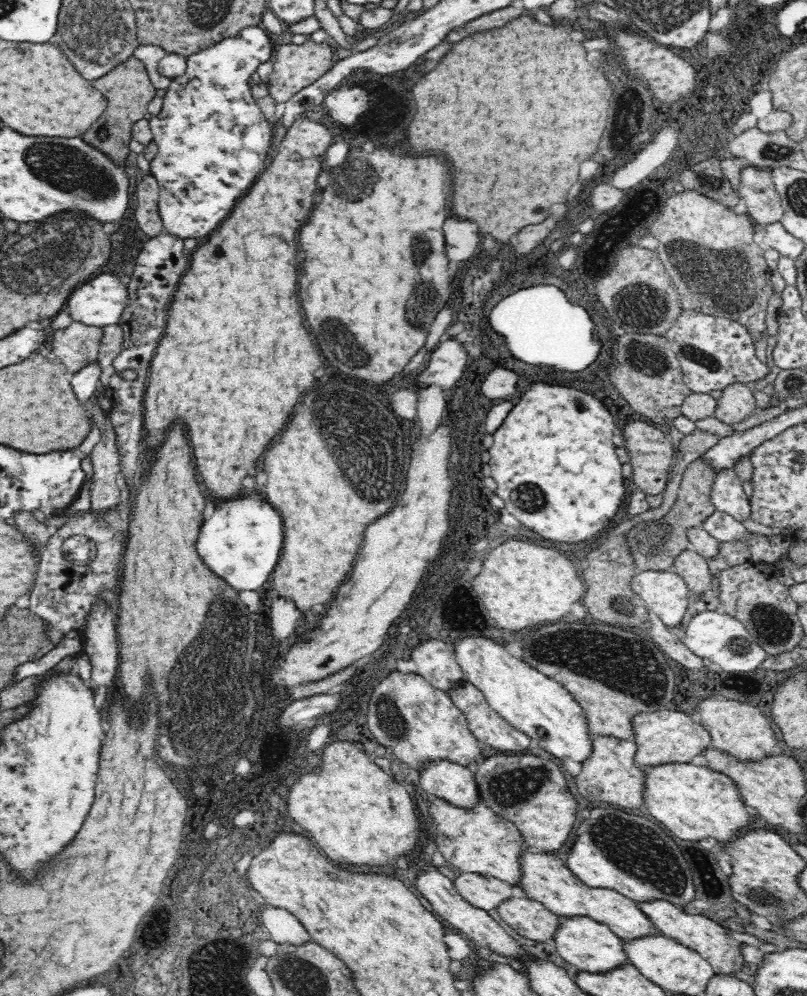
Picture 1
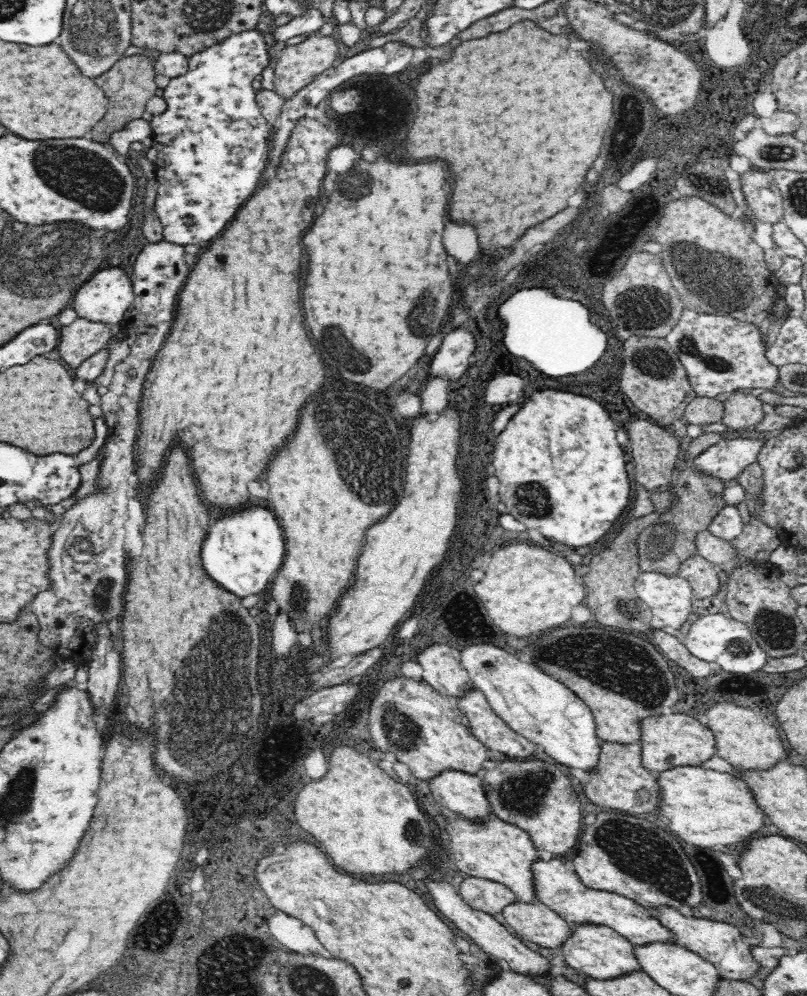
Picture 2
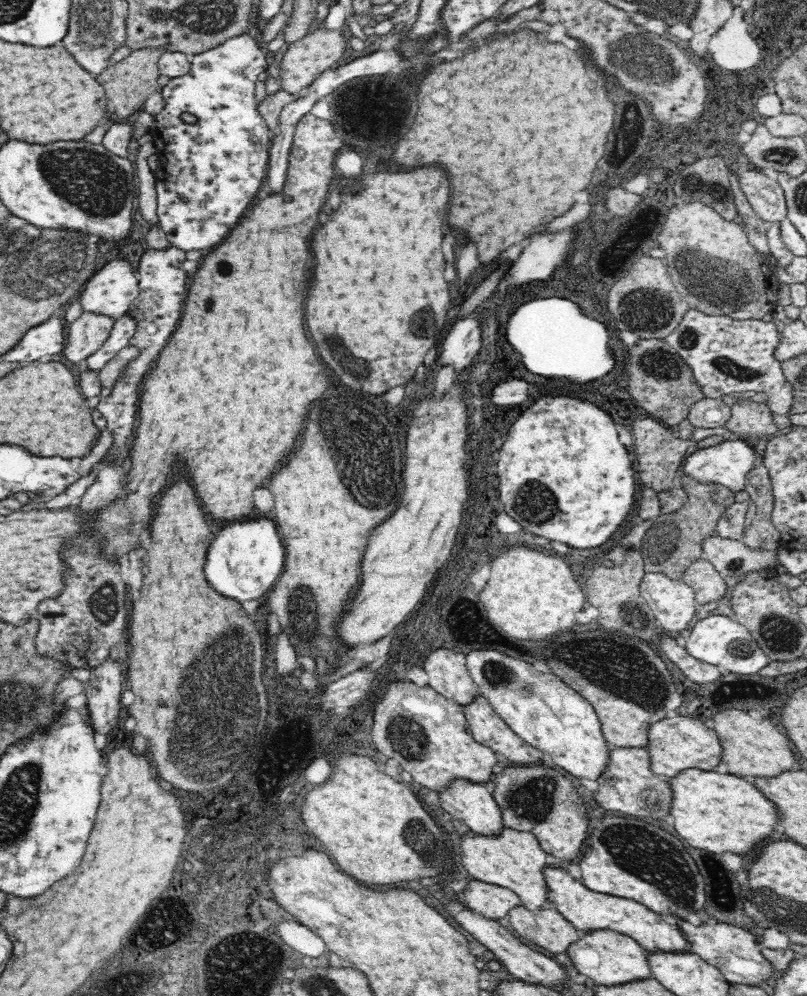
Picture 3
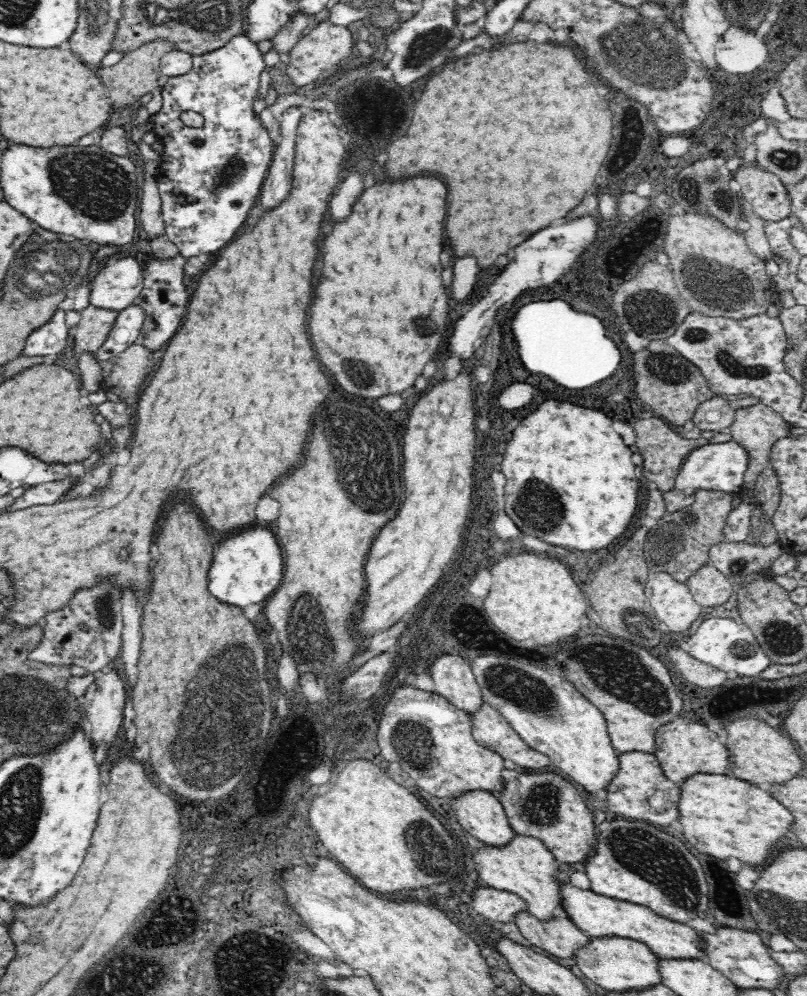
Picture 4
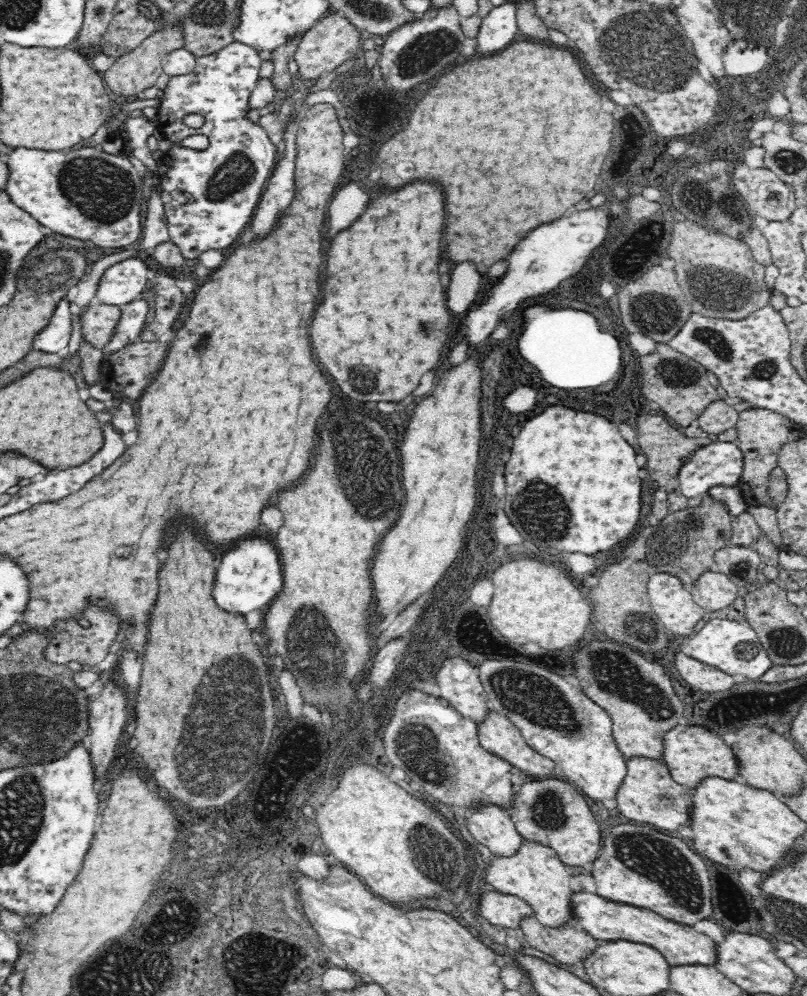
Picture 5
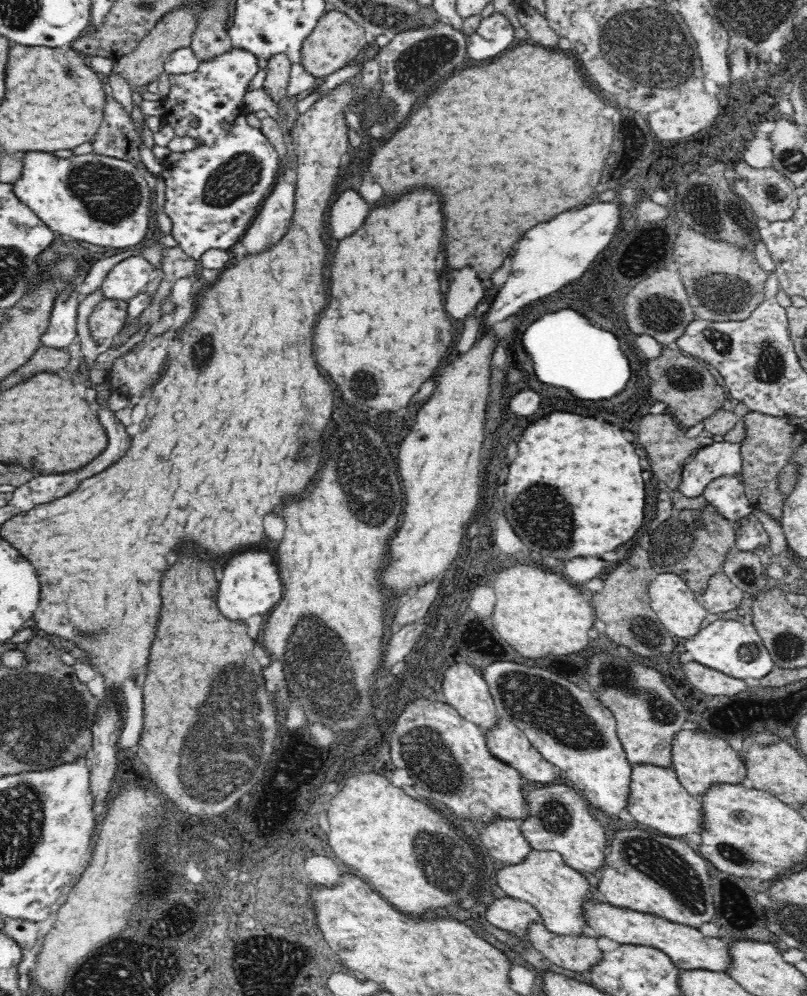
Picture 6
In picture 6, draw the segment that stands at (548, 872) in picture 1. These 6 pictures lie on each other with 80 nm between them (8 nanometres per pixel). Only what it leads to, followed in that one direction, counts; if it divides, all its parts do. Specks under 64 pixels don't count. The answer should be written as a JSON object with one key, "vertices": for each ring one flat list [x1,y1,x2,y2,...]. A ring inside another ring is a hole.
{"vertices":[[593,900,585,905,585,910,592,931,620,944,657,948,682,971,708,970,728,973,732,970,735,958,733,958,730,943,720,938,706,937,698,929,684,924,670,923,656,916,642,915,634,910,618,909,607,903,593,903]]}

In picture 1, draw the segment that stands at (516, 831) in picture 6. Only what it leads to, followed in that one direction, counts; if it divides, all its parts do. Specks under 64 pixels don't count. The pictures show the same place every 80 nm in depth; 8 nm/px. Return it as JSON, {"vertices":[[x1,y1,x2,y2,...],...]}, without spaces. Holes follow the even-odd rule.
{"vertices":[[445,760,433,763,420,772,420,784,430,798,443,800,468,812,483,804,474,774,467,768]]}

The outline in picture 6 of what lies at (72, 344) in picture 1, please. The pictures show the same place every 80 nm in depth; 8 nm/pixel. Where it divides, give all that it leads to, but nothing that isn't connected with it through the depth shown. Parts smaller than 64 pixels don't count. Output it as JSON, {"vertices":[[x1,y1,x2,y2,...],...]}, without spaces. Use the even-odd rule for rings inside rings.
{"vertices":[[102,299,92,310,88,318,90,334,96,342,110,347,117,332,120,332,128,321,128,300]]}

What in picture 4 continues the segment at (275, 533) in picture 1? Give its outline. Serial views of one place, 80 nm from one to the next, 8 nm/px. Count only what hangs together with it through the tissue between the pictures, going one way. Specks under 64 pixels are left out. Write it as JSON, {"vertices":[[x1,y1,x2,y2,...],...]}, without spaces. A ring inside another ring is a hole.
{"vertices":[[250,528,240,536,232,536,232,540,224,540,224,544,216,550,216,564,212,564,210,576,210,592,222,604,248,608,252,604,261,604,274,596,280,588,284,574,282,553,272,532,264,528]]}

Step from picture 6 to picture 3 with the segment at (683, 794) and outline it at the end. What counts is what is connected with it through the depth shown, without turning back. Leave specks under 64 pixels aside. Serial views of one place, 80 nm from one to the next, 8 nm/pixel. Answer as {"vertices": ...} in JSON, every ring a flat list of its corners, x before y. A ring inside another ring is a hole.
{"vertices":[[614,748,611,750,611,764,607,774,598,782,594,800,602,808,612,812,624,812,636,818,664,820,672,812,674,791,670,780,659,777,651,767,651,756,644,748]]}

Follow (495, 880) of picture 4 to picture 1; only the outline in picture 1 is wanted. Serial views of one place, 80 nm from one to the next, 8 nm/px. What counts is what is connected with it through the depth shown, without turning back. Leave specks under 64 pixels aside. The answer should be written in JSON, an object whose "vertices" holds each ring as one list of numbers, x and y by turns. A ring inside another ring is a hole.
{"vertices":[[430,798,428,812,434,822,434,841,440,860,459,868,461,872,472,872,496,878,526,897,520,889,523,875,523,854,530,850,524,835,513,822,497,815,491,808,480,804,468,812,453,807,443,800]]}

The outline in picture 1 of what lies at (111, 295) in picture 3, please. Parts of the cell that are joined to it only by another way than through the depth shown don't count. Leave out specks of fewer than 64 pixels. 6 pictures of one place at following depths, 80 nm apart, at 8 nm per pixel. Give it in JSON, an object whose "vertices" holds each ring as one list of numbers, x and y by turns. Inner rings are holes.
{"vertices":[[100,274,72,291,66,310,74,321,107,327,118,325,128,306,128,287,116,274]]}

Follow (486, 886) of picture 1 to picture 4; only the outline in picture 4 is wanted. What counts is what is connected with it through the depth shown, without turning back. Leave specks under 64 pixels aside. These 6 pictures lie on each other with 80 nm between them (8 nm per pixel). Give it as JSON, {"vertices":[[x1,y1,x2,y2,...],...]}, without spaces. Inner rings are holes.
{"vertices":[[486,886,474,890,474,894,472,894,472,906,484,919,502,924,515,922,518,915,529,911,526,902,521,900,517,895,512,894,512,892,496,891,494,888]]}

